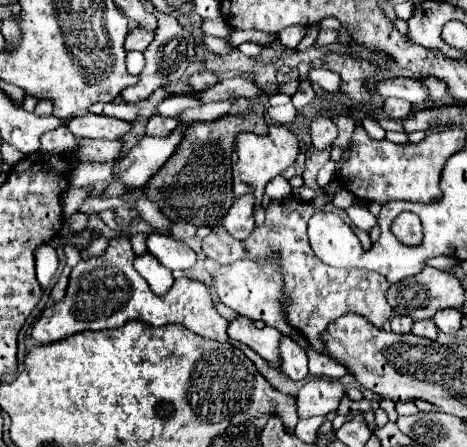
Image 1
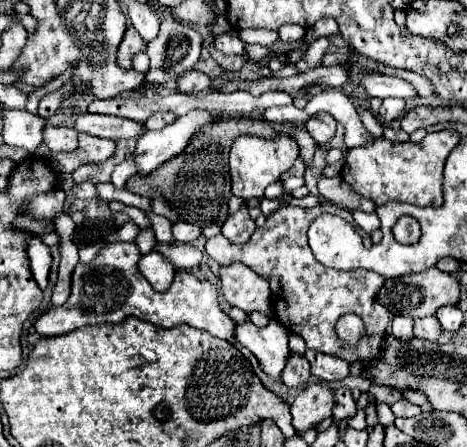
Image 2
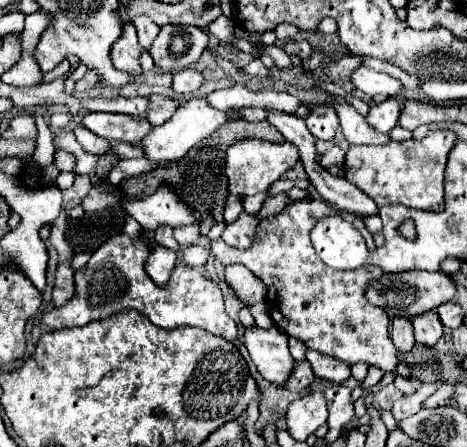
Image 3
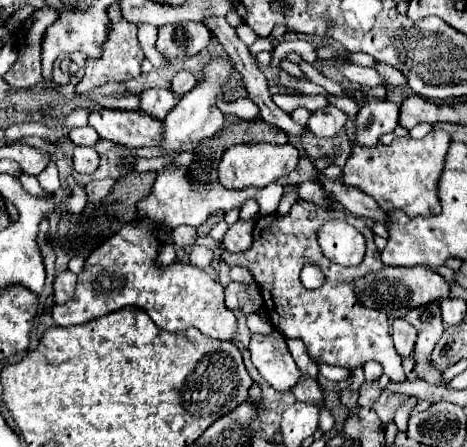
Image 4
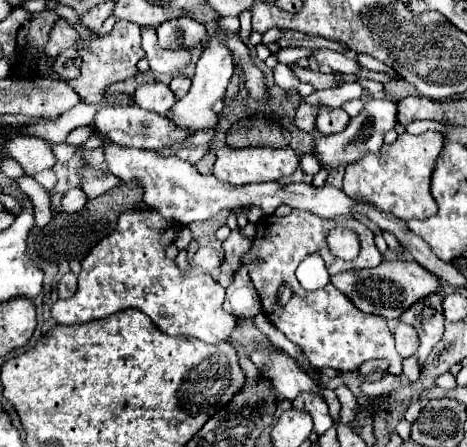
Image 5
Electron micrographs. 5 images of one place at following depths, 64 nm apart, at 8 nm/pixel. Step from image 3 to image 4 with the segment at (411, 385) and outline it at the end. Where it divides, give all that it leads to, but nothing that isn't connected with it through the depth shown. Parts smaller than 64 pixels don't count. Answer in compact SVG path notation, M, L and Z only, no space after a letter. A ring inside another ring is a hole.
M296 202L292 210L286 216L270 214L260 216L254 228L254 244L246 252L228 252L220 244L220 258L228 266L244 266L250 270L254 280L260 284L264 308L268 312L268 318L272 326L282 332L286 338L298 338L306 344L306 350L312 358L318 358L318 362L324 364L336 364L344 366L348 370L362 366L370 360L376 360L382 364L384 374L390 376L392 382L404 382L406 376L402 372L402 358L394 348L394 342L388 332L388 316L380 310L368 308L358 302L354 292L354 282L360 276L366 276L368 272L382 270L382 262L376 250L376 244L372 240L372 230L362 218L356 218L348 214L348 224L352 224L356 230L360 230L364 236L370 236L370 252L366 252L364 262L358 266L342 268L336 264L330 264L316 242L316 230L322 226L324 220L330 216L338 216L334 210L324 210L318 204L312 202ZM306 264L320 266L324 274L324 284L316 290L304 288L300 280L300 272Z

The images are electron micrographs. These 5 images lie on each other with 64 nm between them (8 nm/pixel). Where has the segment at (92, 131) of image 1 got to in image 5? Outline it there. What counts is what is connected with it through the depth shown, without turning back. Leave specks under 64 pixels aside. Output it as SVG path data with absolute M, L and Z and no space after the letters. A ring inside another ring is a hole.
M114 104L114 106L106 106L106 108L98 110L98 114L94 116L94 126L110 142L114 142L118 146L128 146L128 148L158 150L158 148L166 148L166 146L172 146L172 144L182 142L182 140L188 138L188 134L174 128L172 120L168 120L166 116L160 116L156 112L154 114L144 112L136 104Z

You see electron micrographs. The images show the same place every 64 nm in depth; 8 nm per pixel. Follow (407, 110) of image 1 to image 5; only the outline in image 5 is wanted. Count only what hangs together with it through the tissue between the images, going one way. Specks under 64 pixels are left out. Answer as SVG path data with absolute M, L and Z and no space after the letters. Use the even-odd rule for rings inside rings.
M372 98L364 104L364 110L356 116L350 118L350 124L344 128L344 132L332 134L332 136L320 136L316 140L316 150L320 152L320 162L324 168L336 168L338 164L350 164L358 160L364 152L378 152L382 146L382 138L388 130L396 126L396 104L384 98Z

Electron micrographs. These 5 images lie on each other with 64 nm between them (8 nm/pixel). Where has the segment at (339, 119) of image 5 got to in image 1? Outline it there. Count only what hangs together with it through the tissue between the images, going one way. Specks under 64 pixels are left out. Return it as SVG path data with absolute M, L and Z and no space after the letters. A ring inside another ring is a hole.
M316 118L312 122L312 144L318 150L330 148L332 142L336 140L336 136L338 136L338 128L330 118Z

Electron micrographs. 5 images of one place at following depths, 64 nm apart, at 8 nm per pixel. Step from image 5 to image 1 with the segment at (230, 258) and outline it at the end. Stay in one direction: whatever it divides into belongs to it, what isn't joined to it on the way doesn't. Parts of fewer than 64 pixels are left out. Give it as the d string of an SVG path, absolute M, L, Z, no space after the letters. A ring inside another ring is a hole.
M244 194L236 198L222 224L234 238L244 240L254 228L254 194Z

